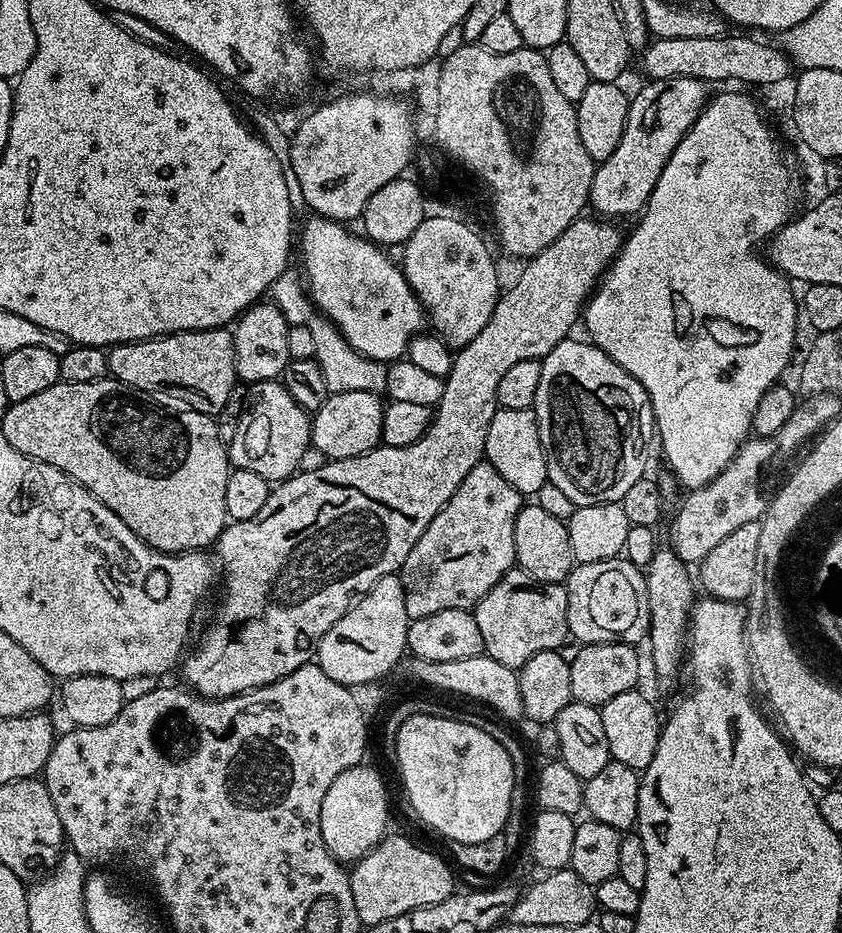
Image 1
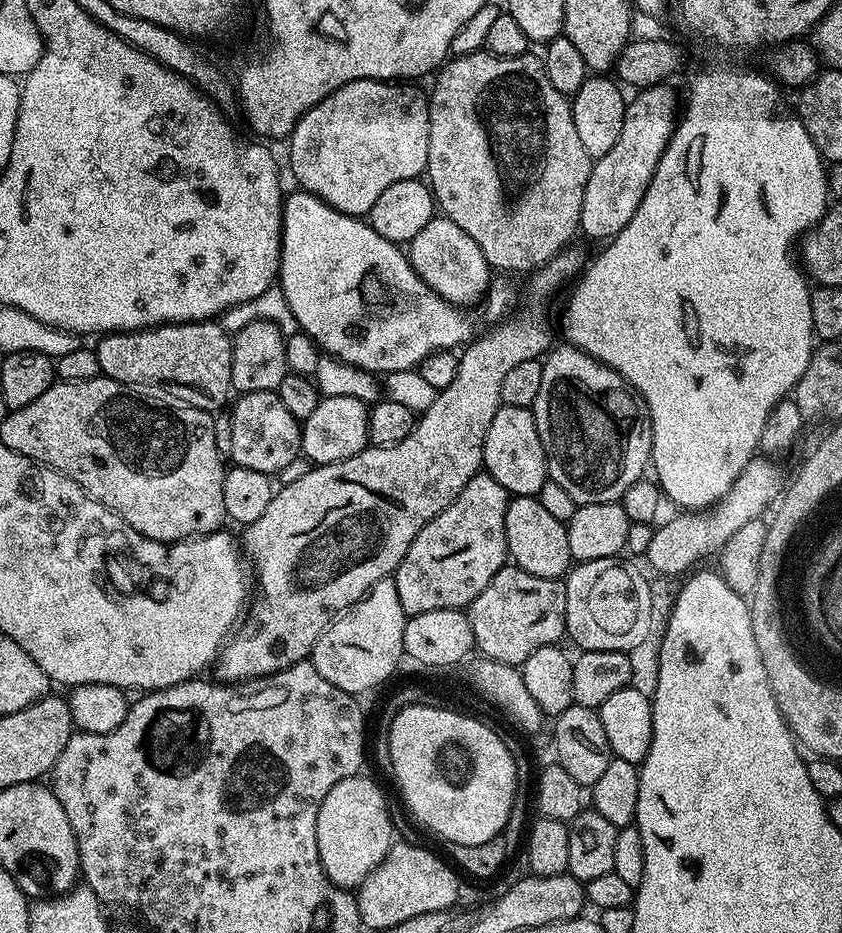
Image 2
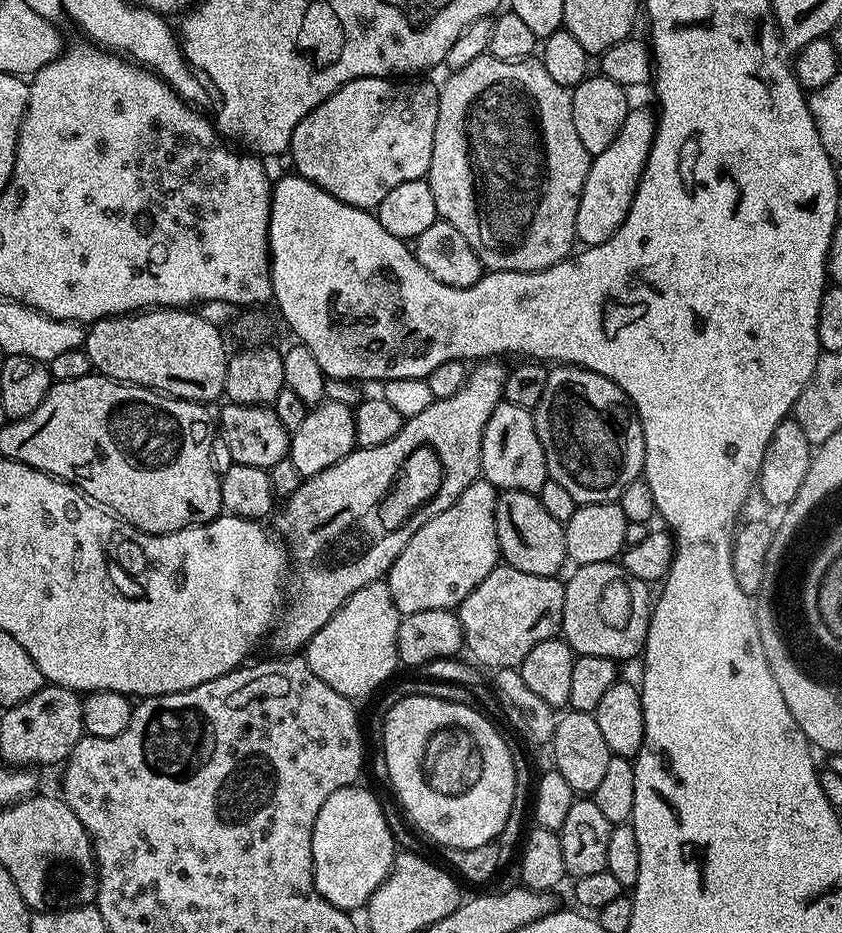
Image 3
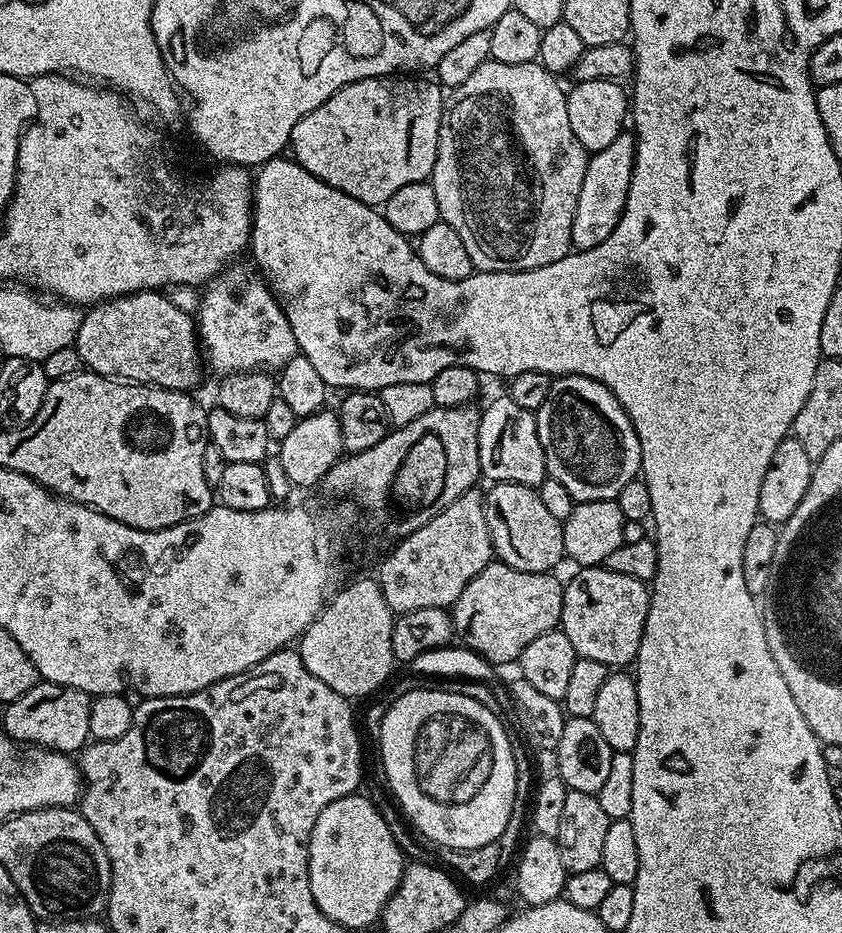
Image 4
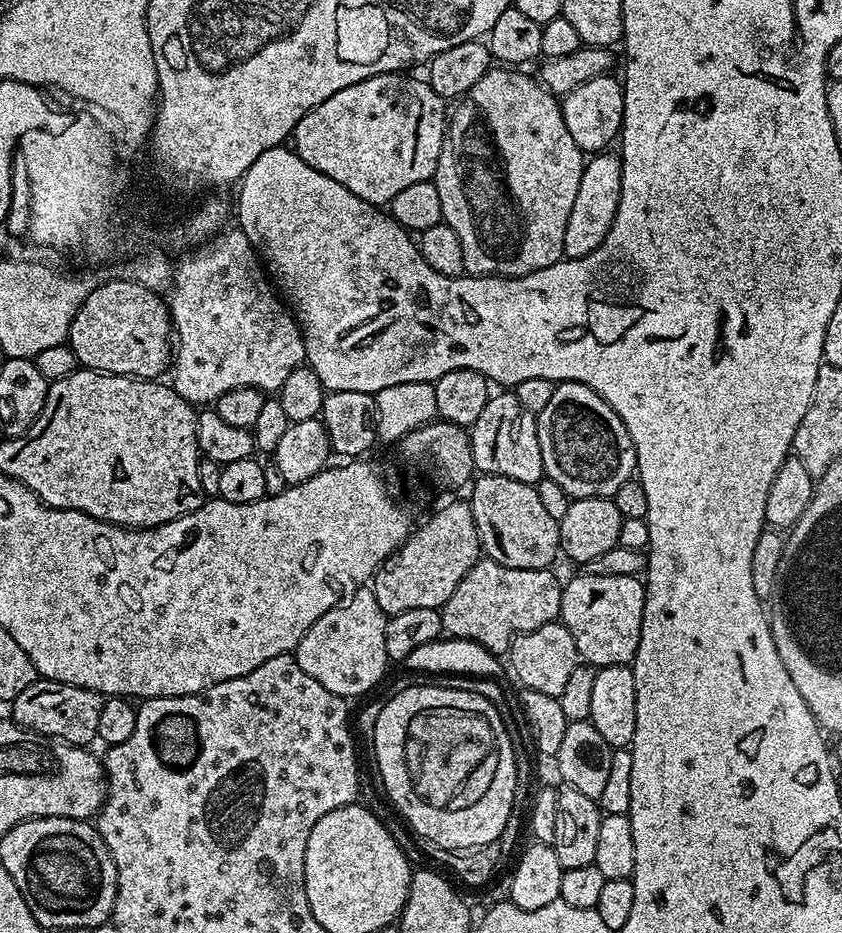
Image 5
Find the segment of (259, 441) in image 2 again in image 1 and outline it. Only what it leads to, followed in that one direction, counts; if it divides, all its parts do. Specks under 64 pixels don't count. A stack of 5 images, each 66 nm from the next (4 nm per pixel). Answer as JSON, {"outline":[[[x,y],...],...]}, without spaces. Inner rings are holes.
{"outline":[[[280,380],[251,385],[249,392],[234,442],[227,445],[231,467],[262,474],[270,482],[287,480],[299,469],[302,454],[312,447],[312,416],[290,398]]]}

